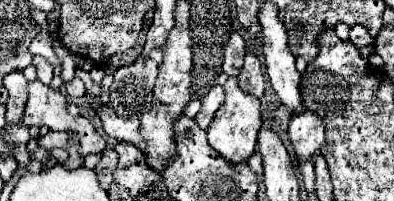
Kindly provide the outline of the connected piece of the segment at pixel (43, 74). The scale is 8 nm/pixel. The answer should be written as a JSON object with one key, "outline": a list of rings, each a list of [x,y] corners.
{"outline":[[[35,56],[35,58],[33,58],[33,66],[37,68],[37,78],[39,78],[41,82],[49,84],[51,78],[53,78],[53,66],[51,66],[51,62],[45,60],[45,58],[41,58],[41,56]]]}

